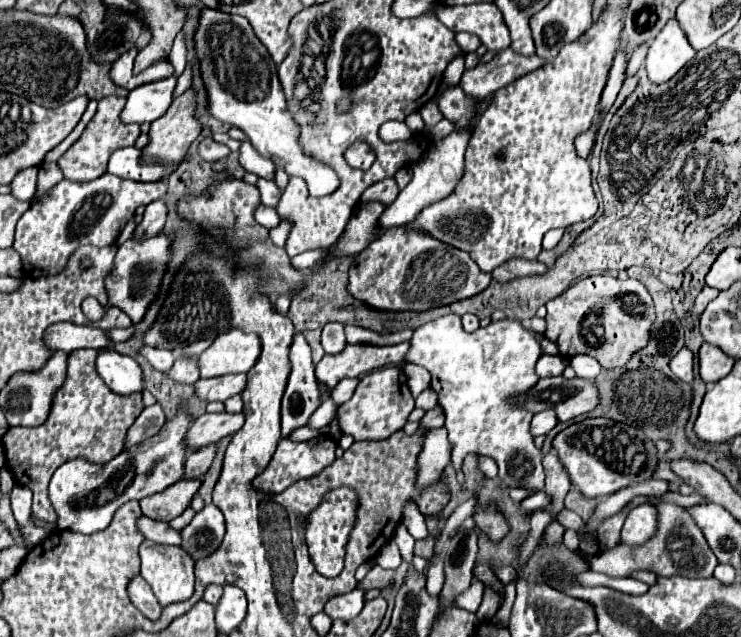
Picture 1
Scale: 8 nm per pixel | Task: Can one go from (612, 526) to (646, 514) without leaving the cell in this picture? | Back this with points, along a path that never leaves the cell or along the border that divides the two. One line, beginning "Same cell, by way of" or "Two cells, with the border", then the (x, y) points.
Two cells, with the border (621, 543), (621, 532), (624, 522), (628, 517), (628, 514), (634, 508), (637, 508), (642, 504), (649, 504), (650, 502)

